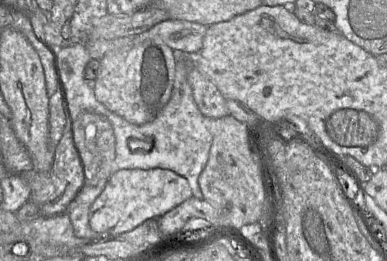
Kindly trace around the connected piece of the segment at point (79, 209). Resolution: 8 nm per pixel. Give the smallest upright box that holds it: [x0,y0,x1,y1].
[68,180,110,240]

